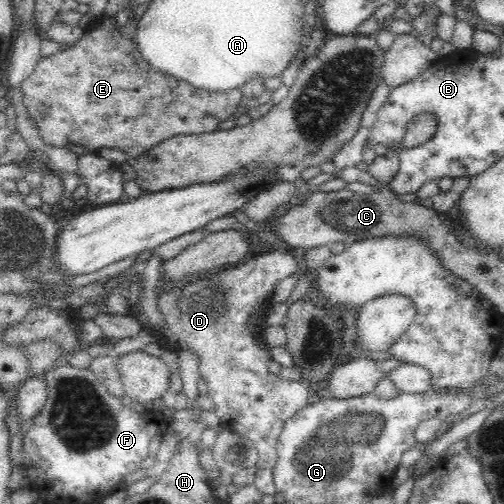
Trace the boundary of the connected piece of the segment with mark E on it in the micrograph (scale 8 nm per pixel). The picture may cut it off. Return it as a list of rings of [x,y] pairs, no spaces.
[[[114,17],[108,18],[100,28],[94,28],[90,30],[90,40],[84,42],[84,48],[82,48],[82,38],[75,42],[71,47],[68,46],[64,51],[58,51],[57,53],[41,57],[36,64],[35,69],[32,71],[31,76],[26,82],[21,84],[22,103],[27,109],[27,113],[31,120],[34,121],[35,126],[38,129],[42,141],[52,147],[62,147],[76,153],[78,156],[85,155],[86,153],[98,152],[102,148],[119,148],[122,152],[128,154],[129,159],[133,160],[136,156],[140,156],[158,144],[160,140],[166,140],[177,134],[202,134],[204,132],[212,132],[216,130],[216,125],[222,120],[227,120],[230,115],[236,112],[238,105],[243,99],[240,89],[234,89],[231,91],[212,92],[200,89],[191,88],[188,84],[177,82],[174,78],[165,76],[164,73],[158,73],[154,71],[142,57],[140,57],[140,51],[136,51],[136,43],[134,43],[134,37],[126,37],[126,34],[122,34],[114,27]]]

